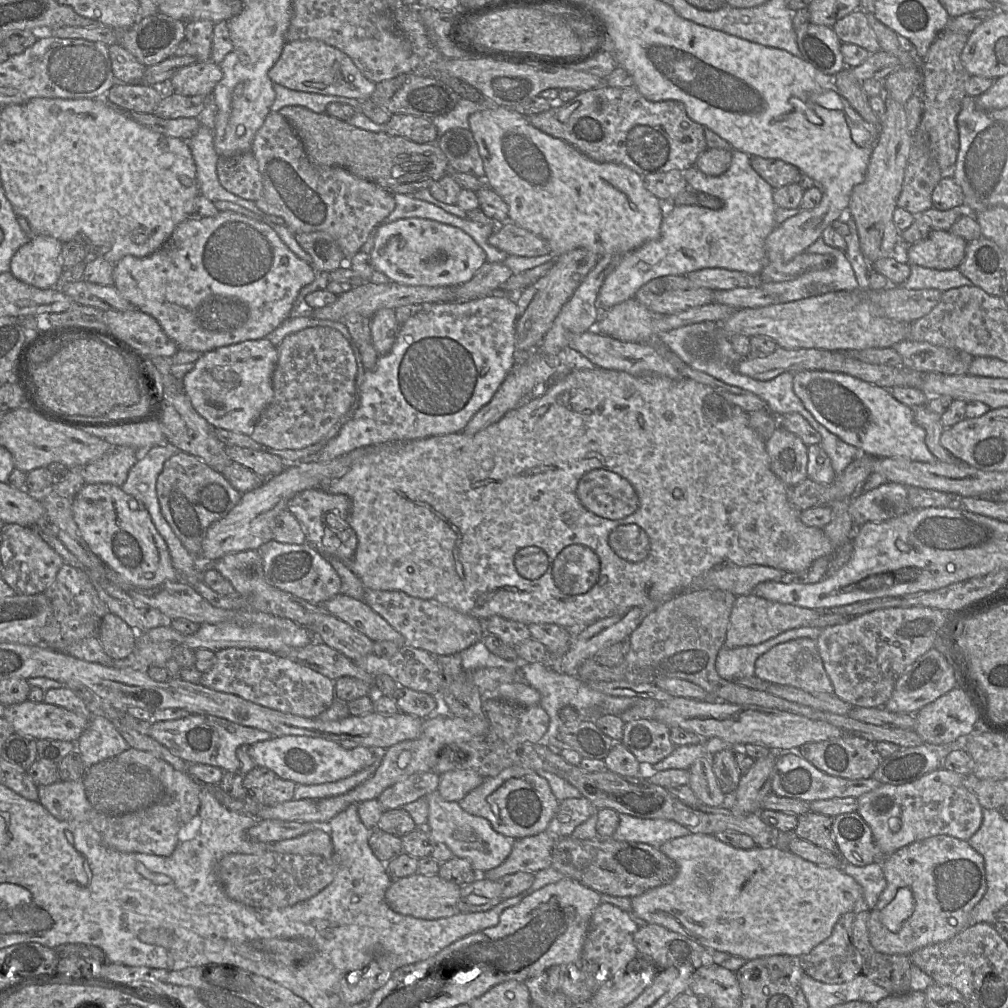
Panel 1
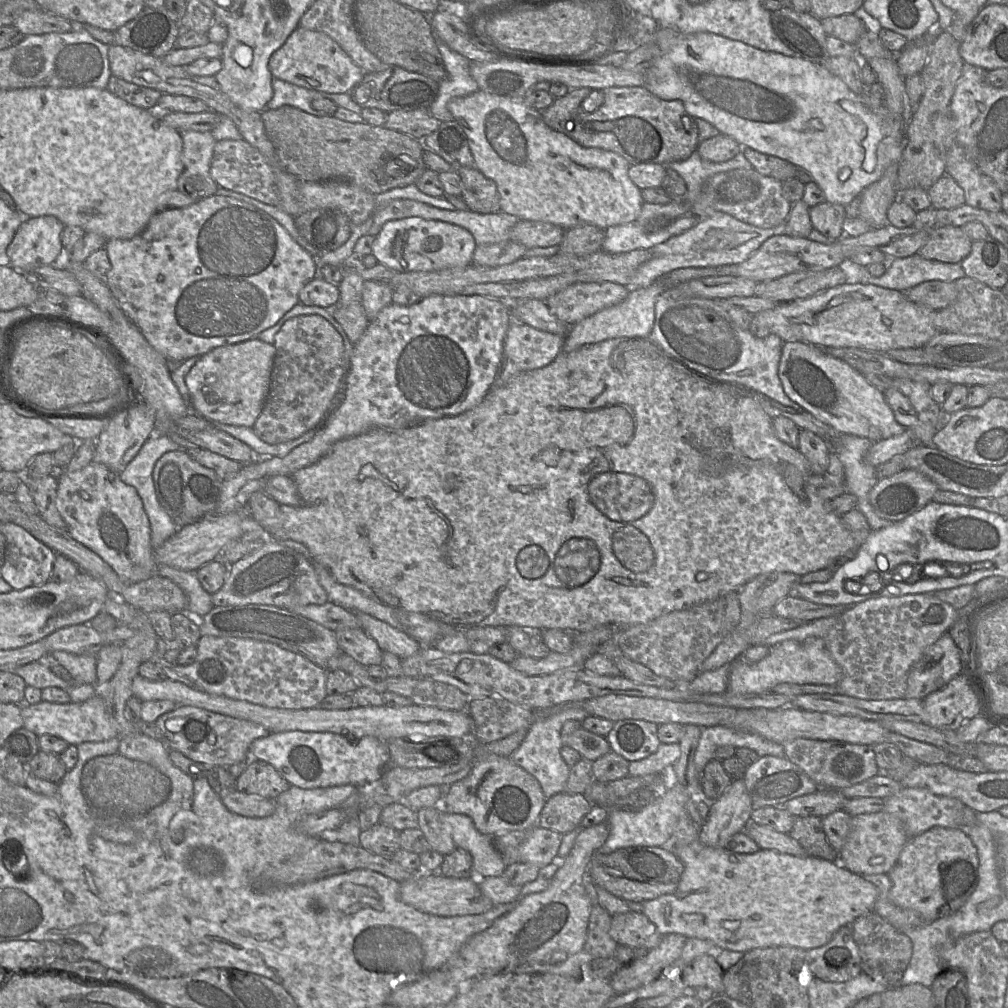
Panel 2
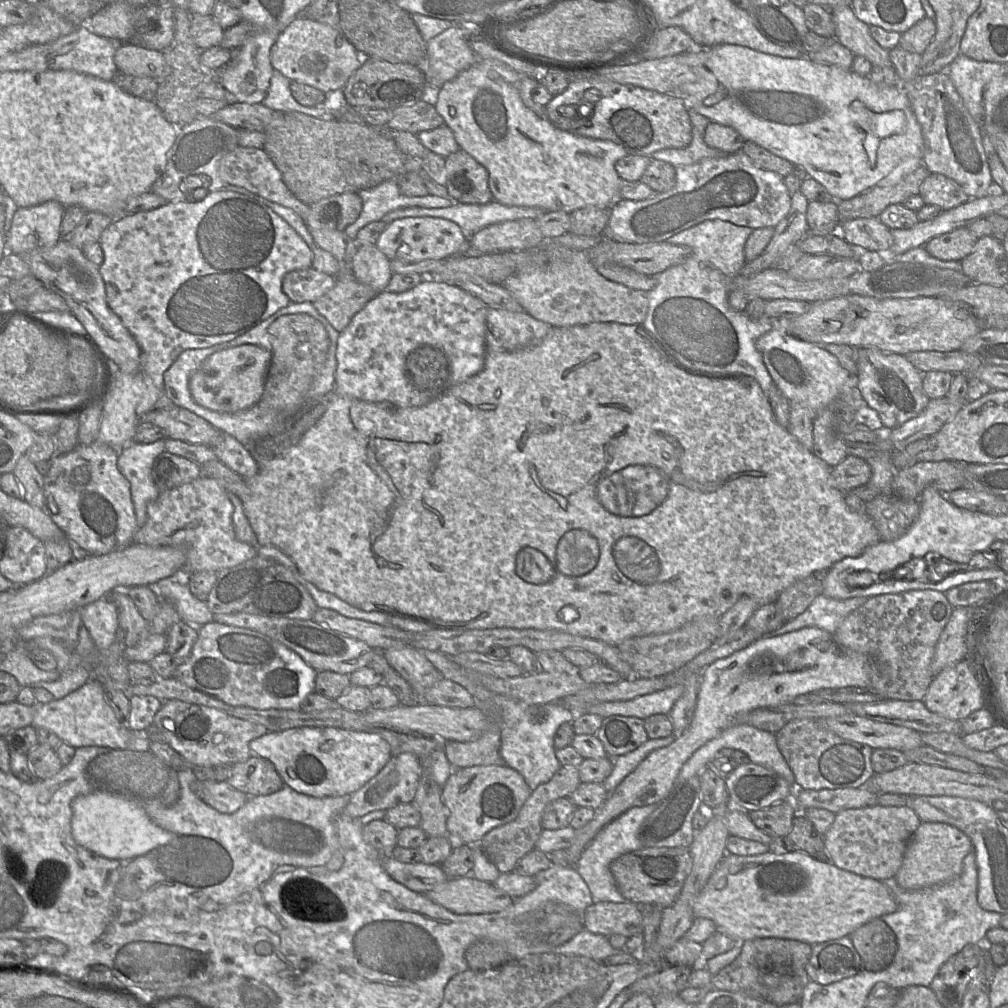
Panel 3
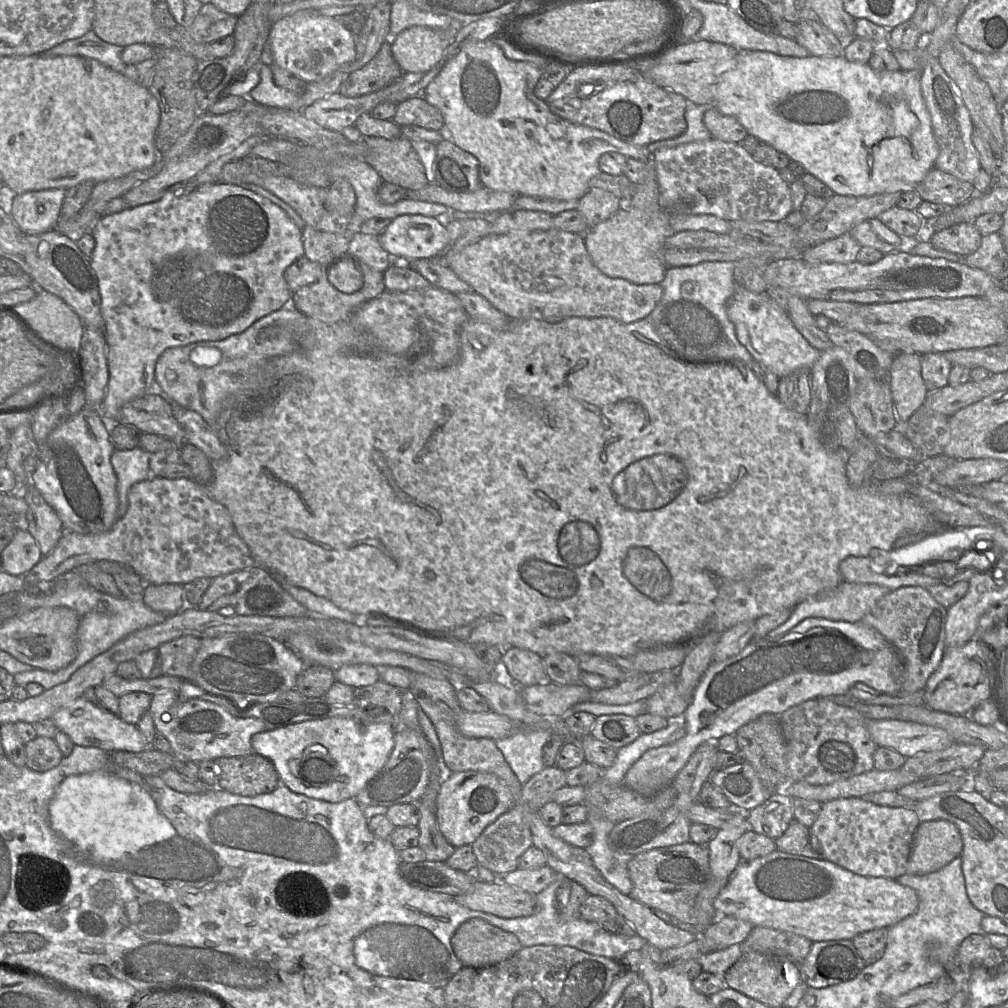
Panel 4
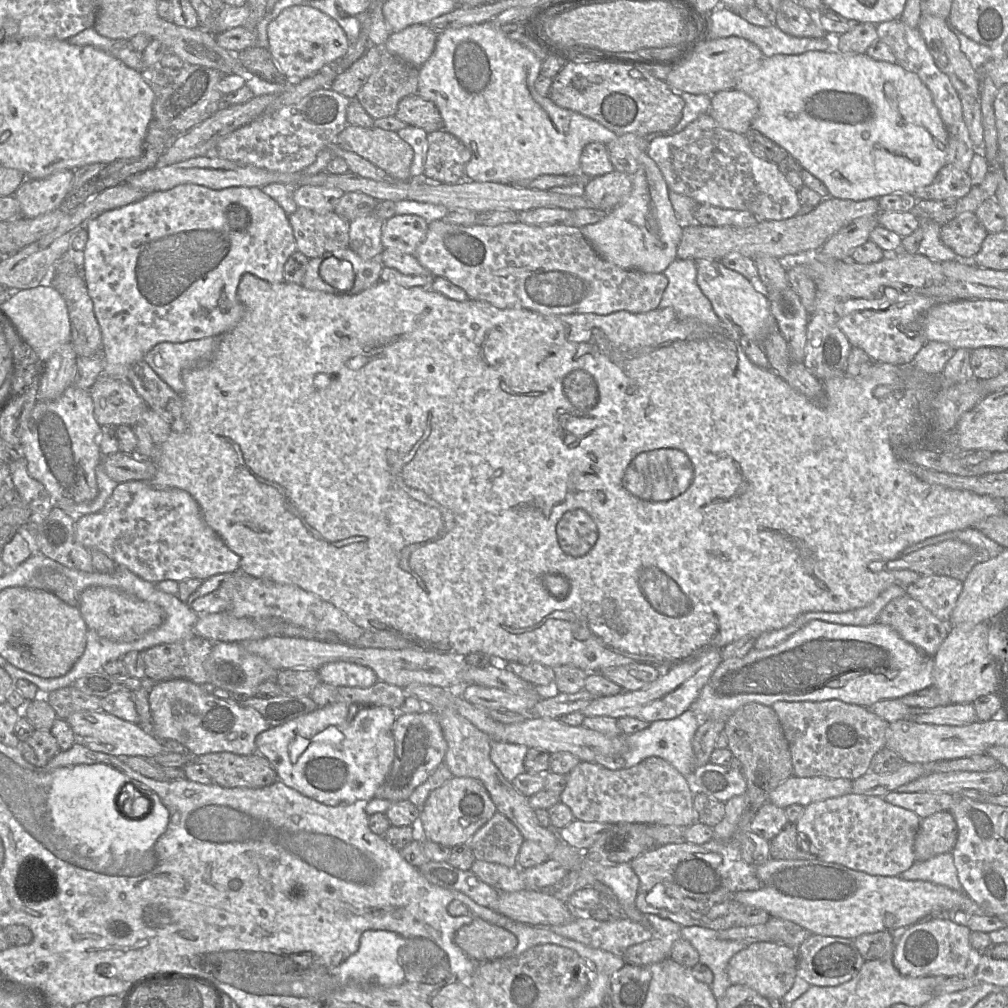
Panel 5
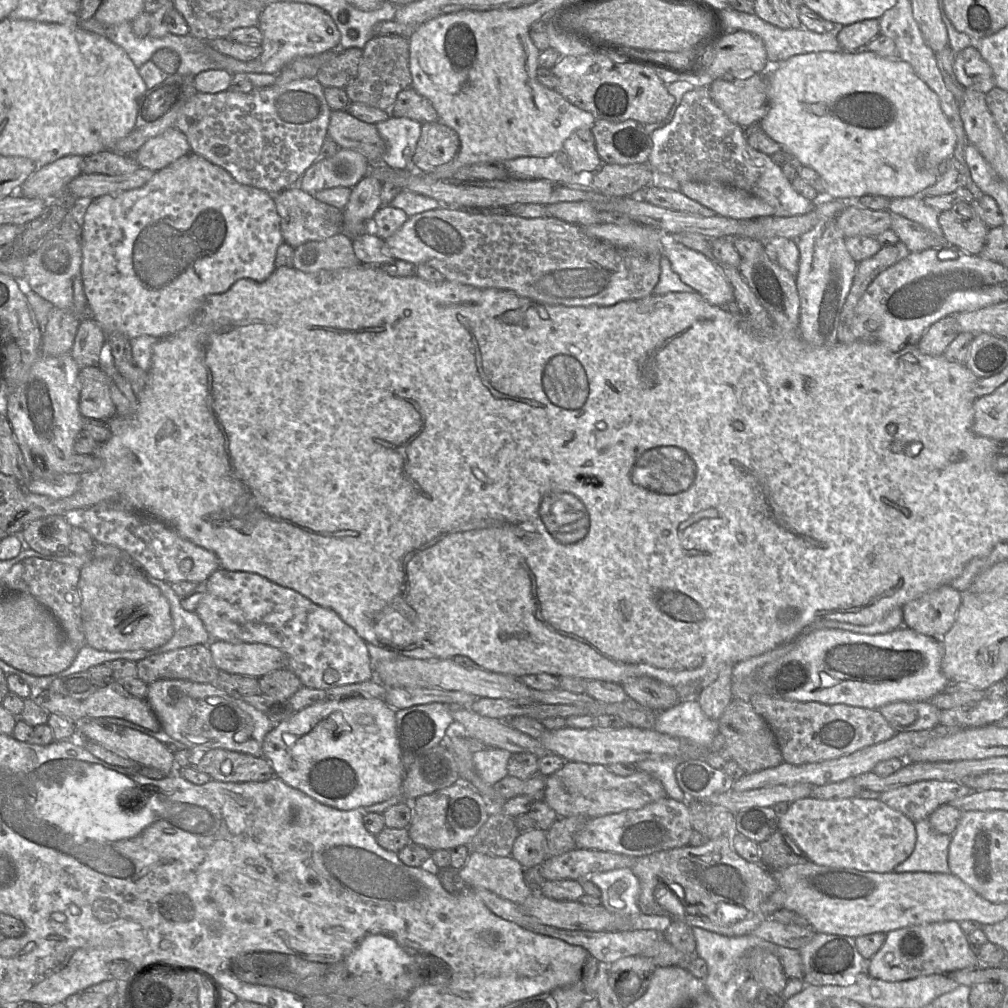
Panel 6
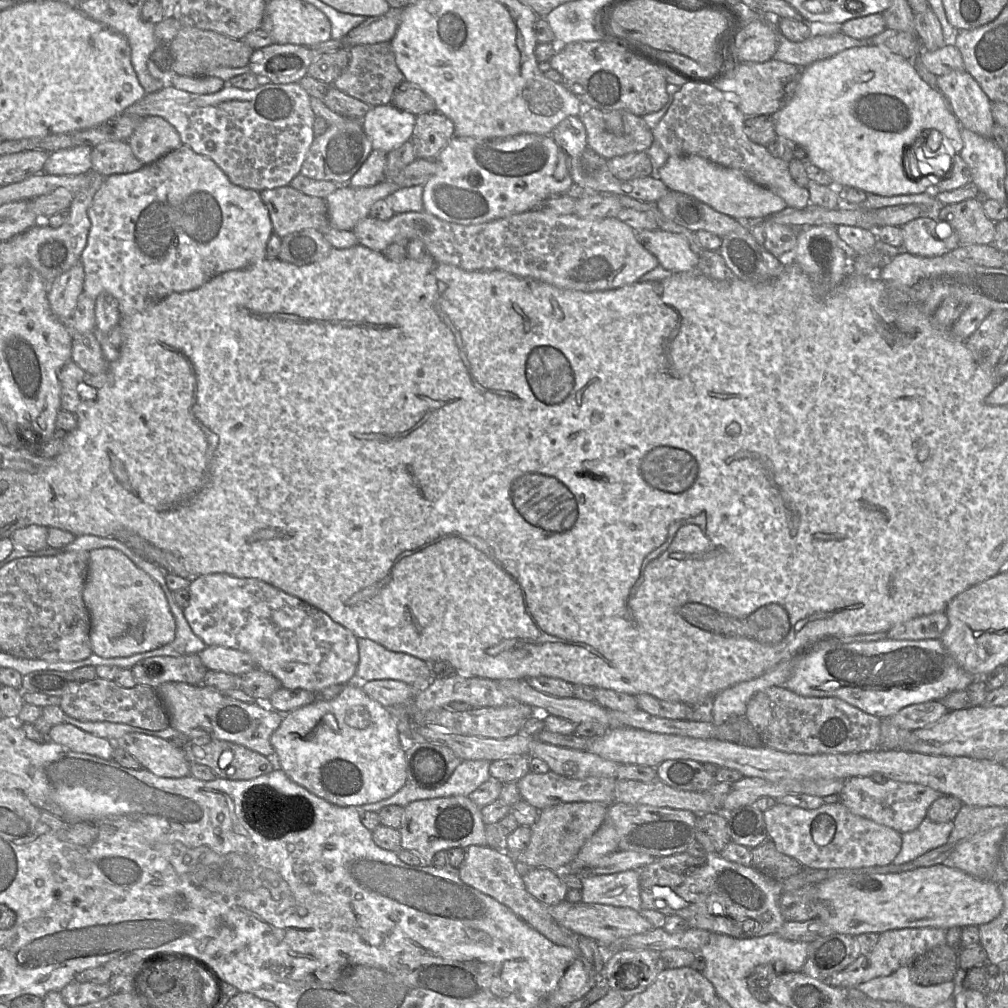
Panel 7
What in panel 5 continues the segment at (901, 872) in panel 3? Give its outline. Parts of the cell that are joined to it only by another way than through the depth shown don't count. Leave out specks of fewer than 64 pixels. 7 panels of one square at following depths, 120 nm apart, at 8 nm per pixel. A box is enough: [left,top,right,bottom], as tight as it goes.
[914,811,958,861]

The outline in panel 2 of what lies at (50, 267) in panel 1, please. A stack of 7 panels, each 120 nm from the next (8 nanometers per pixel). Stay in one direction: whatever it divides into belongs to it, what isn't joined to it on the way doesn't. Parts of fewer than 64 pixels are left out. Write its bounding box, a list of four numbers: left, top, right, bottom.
[7,215,64,274]

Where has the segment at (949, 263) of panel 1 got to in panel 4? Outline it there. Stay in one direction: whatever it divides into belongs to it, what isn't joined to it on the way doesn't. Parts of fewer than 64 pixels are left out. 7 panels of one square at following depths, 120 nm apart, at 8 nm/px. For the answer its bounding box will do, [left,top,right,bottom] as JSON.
[930,222,982,257]

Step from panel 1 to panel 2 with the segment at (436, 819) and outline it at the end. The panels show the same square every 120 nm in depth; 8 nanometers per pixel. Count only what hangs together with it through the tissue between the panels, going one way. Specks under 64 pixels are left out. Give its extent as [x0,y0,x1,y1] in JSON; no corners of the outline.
[440,810,505,884]

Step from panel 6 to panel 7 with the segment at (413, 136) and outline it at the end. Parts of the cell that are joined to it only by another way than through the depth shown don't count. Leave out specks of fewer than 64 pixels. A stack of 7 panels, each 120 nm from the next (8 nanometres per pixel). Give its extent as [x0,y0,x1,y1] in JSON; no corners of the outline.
[362,103,415,153]

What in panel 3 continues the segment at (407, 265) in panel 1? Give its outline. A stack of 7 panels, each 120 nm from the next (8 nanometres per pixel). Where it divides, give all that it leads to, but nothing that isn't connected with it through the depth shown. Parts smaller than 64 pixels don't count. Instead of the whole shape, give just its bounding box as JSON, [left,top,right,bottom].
[376,217,468,263]

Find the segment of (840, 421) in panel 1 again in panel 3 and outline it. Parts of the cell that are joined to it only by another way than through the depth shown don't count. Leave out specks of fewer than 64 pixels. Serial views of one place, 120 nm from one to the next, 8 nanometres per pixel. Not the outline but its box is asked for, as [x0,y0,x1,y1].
[756,321,865,414]

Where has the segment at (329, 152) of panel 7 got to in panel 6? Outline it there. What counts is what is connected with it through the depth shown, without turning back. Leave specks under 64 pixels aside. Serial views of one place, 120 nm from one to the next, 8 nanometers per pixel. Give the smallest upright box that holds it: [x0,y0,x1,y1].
[299,148,370,195]

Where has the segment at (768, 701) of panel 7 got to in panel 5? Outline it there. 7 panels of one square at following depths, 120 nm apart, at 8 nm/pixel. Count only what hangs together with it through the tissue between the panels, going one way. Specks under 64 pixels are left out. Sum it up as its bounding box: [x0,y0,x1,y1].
[771,699,889,780]

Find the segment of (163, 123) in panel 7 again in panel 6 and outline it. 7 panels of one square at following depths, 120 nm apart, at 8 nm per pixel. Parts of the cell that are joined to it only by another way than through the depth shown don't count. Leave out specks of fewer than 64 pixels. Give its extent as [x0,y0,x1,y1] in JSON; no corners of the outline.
[135,126,191,171]

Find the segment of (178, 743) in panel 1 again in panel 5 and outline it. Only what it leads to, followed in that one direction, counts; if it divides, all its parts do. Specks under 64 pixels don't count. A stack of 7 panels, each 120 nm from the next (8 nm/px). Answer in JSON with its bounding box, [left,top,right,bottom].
[149,679,270,756]

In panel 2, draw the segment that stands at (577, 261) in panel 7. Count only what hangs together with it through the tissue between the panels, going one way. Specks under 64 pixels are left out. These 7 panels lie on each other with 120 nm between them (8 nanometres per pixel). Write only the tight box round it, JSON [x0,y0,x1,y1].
[549,282,629,326]

